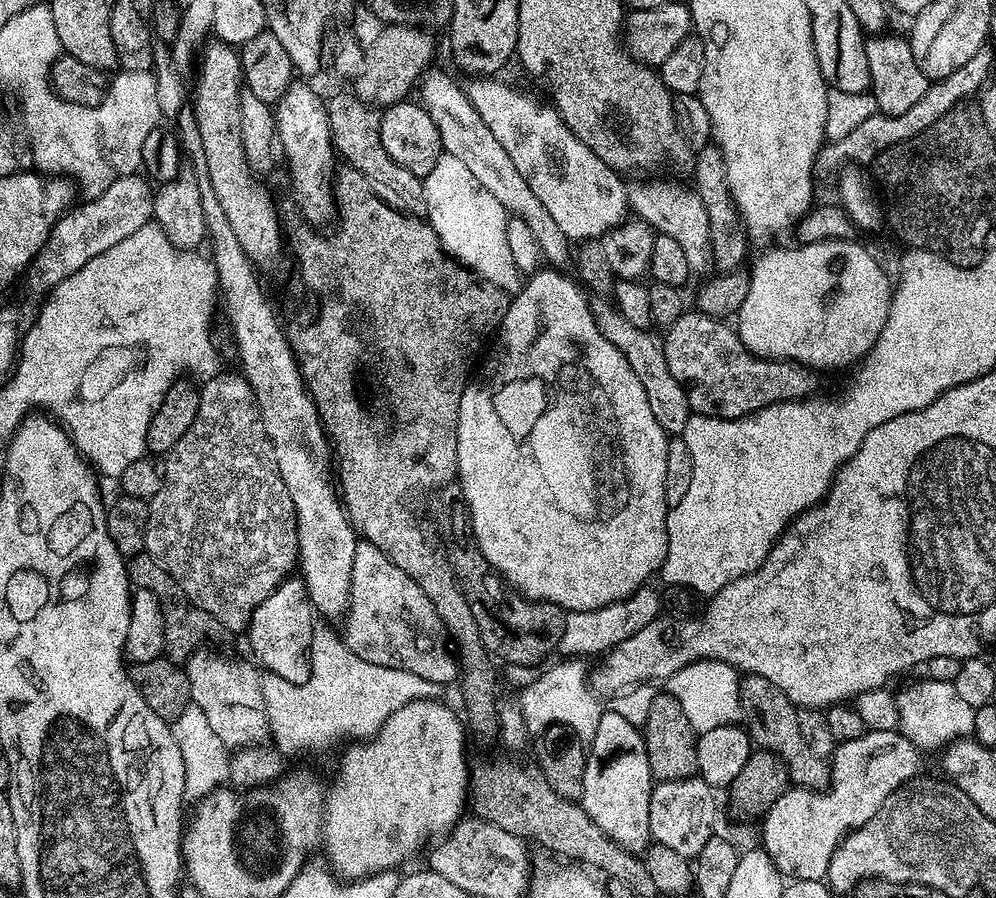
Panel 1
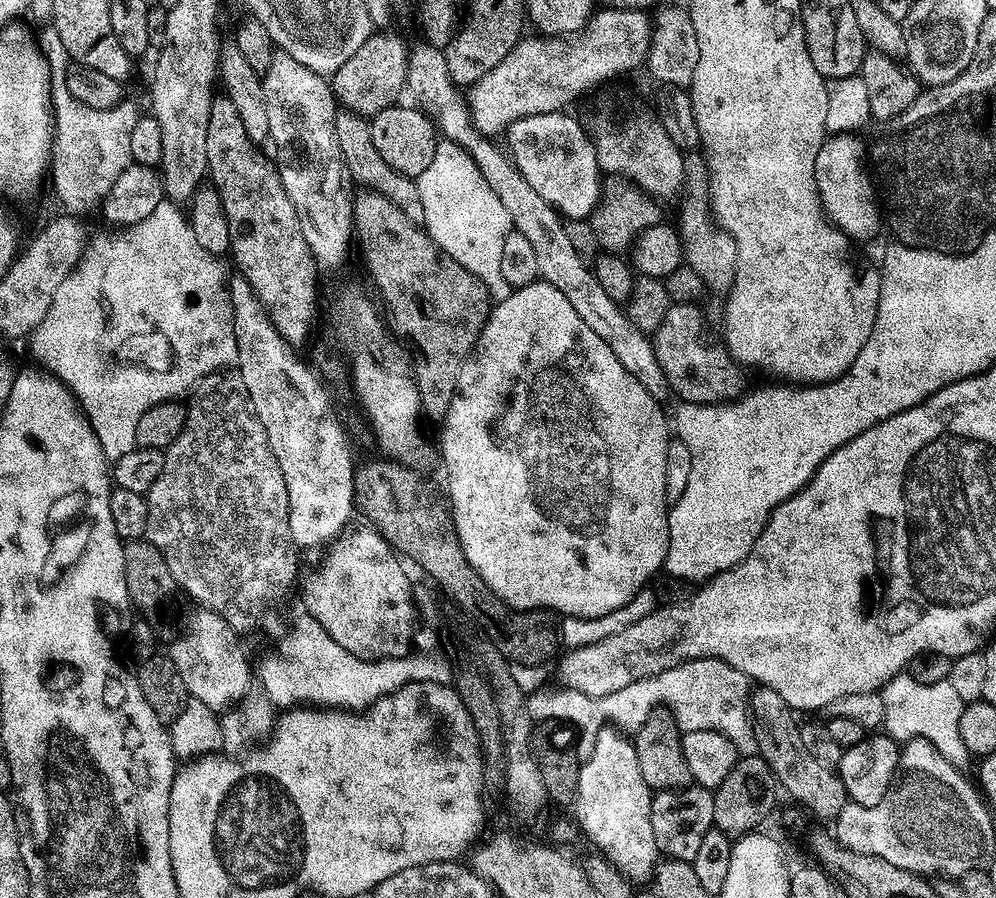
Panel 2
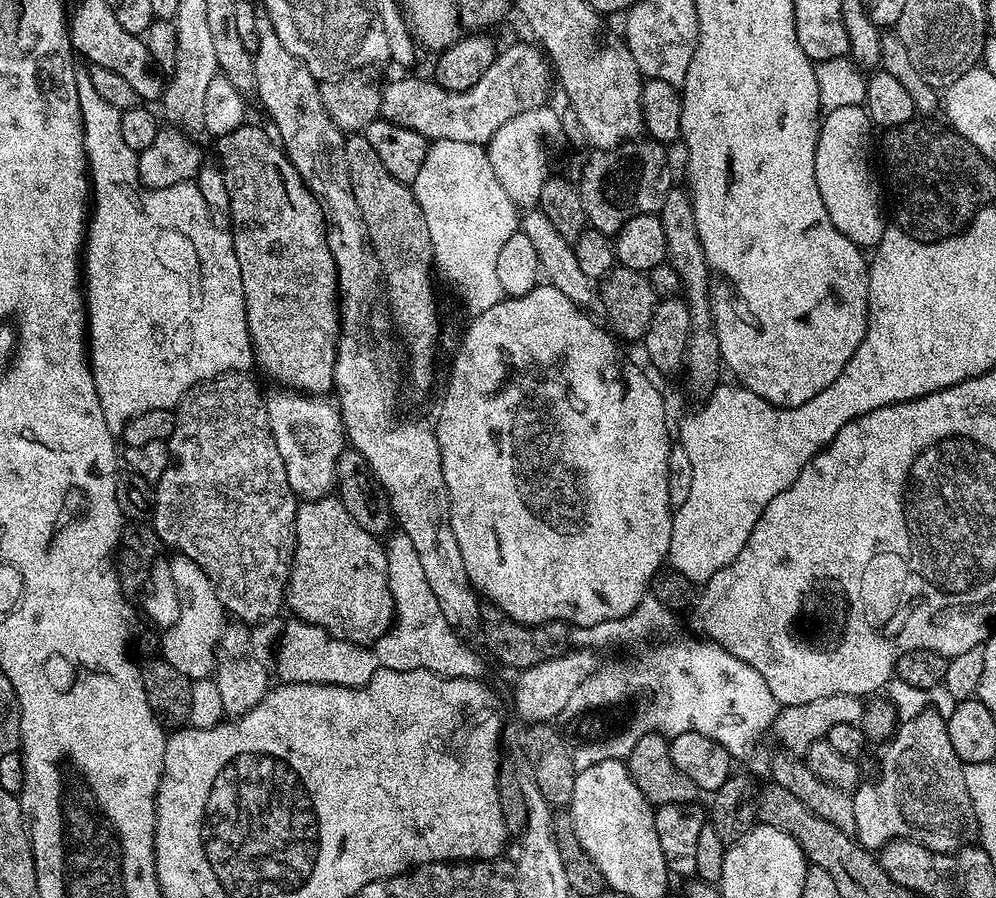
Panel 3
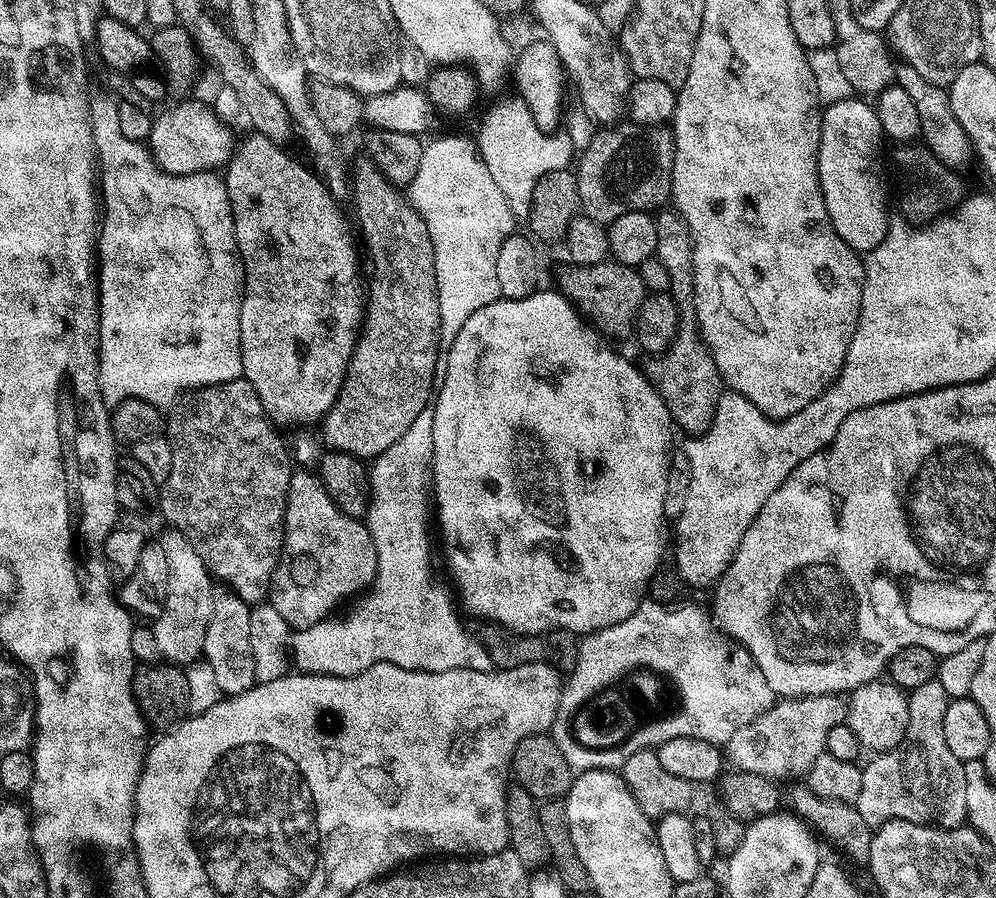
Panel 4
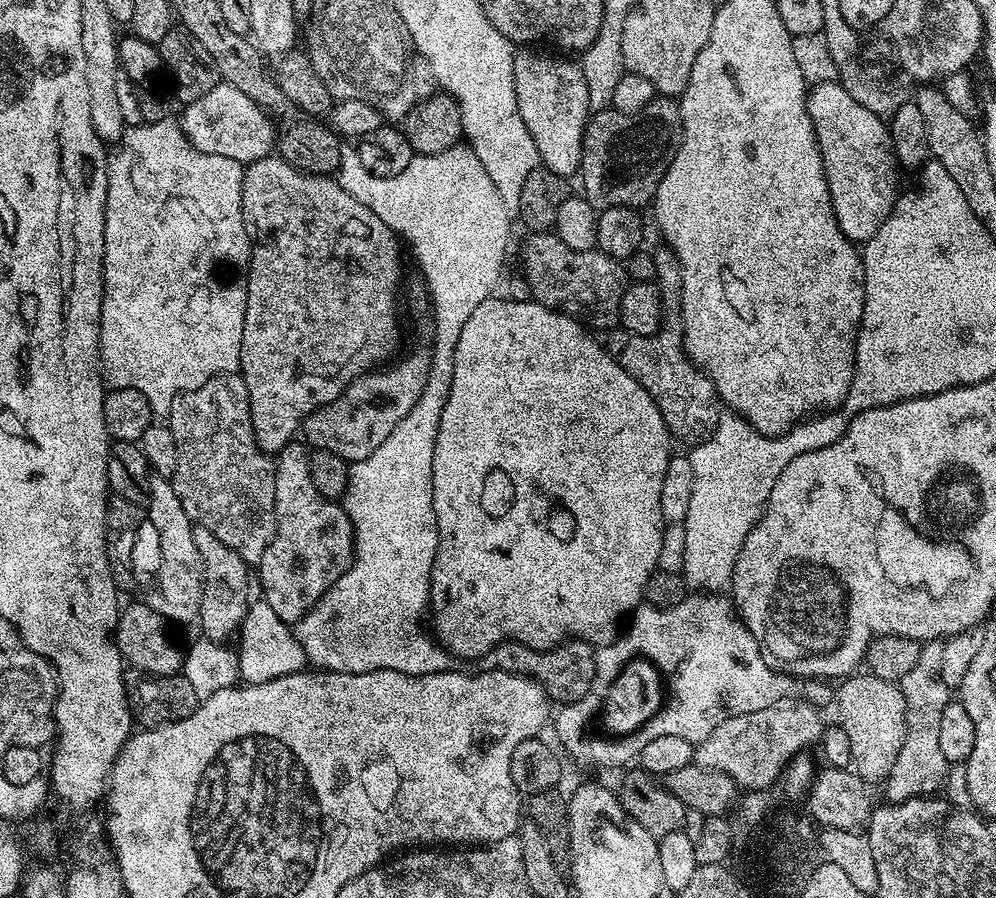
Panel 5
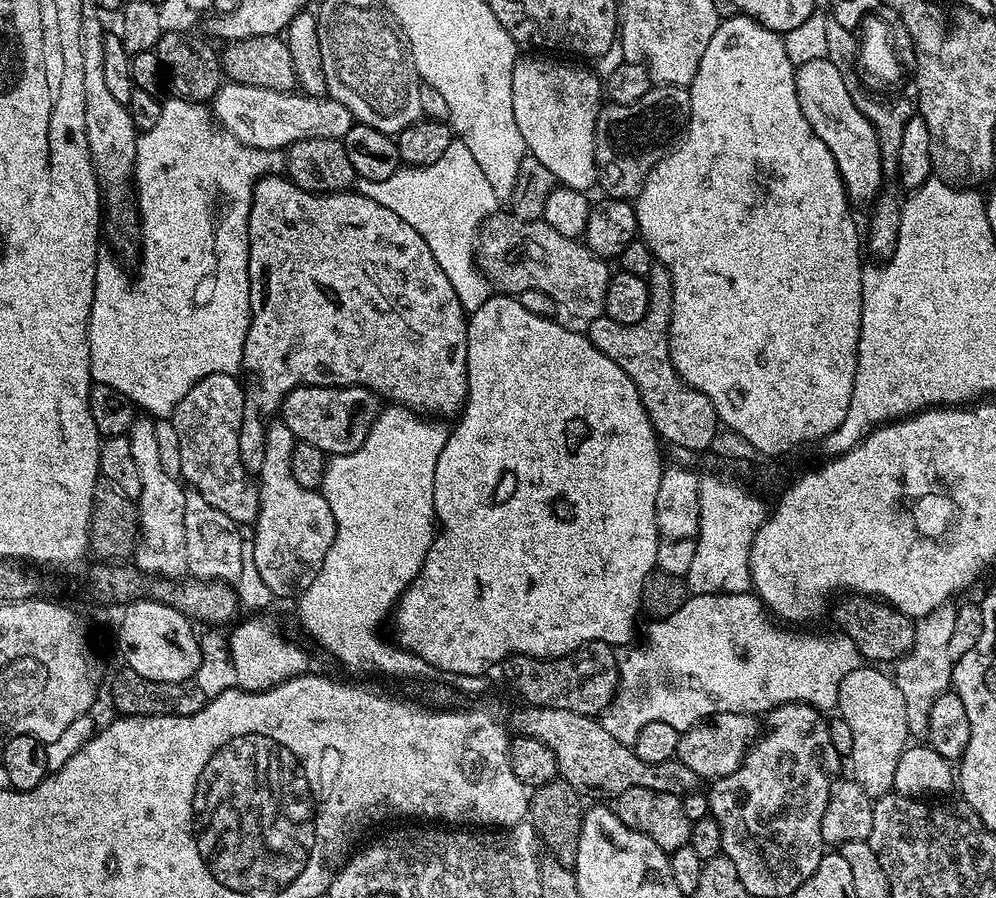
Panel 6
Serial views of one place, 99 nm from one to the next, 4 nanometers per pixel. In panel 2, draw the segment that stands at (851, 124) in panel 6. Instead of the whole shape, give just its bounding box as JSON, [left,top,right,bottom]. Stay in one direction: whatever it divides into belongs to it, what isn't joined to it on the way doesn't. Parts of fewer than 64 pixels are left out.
[814,132,882,242]

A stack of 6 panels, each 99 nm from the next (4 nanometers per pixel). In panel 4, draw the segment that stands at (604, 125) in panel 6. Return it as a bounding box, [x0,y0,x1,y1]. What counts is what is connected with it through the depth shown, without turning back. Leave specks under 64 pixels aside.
[574,122,676,226]

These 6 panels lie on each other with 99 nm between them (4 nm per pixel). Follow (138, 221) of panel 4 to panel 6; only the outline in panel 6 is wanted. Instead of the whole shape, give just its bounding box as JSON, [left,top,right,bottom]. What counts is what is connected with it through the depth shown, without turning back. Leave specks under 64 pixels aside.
[88,98,286,418]

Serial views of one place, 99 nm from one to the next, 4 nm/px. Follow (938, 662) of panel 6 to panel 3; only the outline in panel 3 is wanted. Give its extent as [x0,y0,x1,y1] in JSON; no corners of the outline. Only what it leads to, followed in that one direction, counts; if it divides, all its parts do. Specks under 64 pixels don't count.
[851,706,977,854]

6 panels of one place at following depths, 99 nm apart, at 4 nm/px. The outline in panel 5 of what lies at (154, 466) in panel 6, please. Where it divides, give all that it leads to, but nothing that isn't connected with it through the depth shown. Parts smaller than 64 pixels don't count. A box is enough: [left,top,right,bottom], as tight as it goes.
[146,476,204,624]

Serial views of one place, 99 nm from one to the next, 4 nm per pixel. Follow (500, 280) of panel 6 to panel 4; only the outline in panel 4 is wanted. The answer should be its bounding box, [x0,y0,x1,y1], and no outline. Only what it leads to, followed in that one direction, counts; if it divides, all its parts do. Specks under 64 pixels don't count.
[559,260,646,338]

